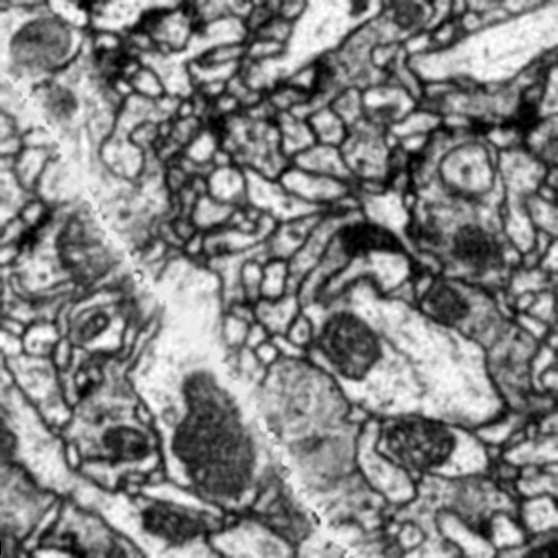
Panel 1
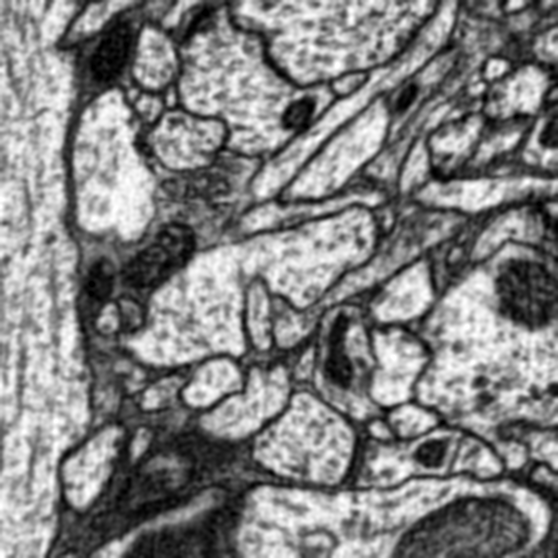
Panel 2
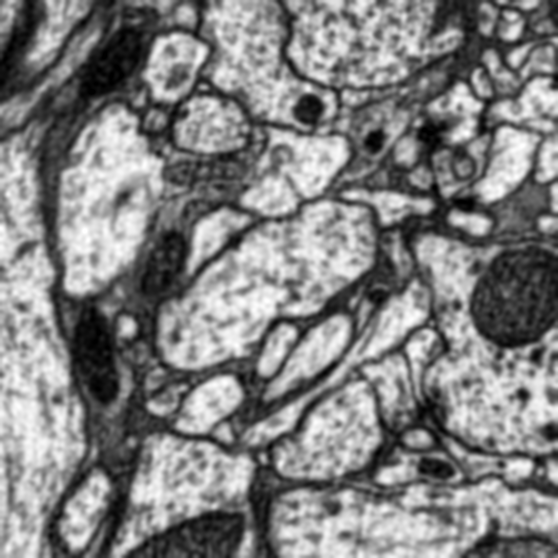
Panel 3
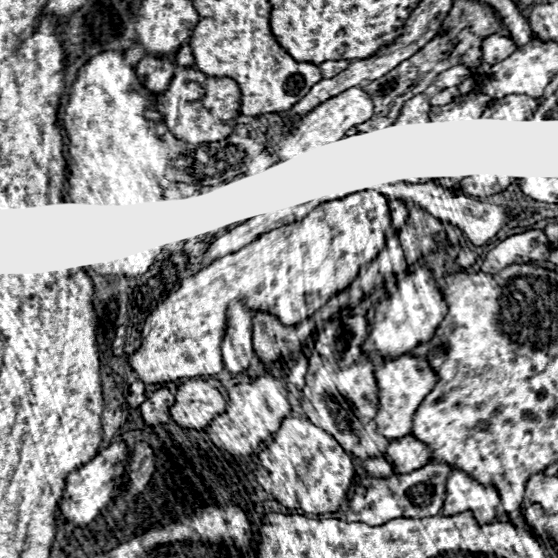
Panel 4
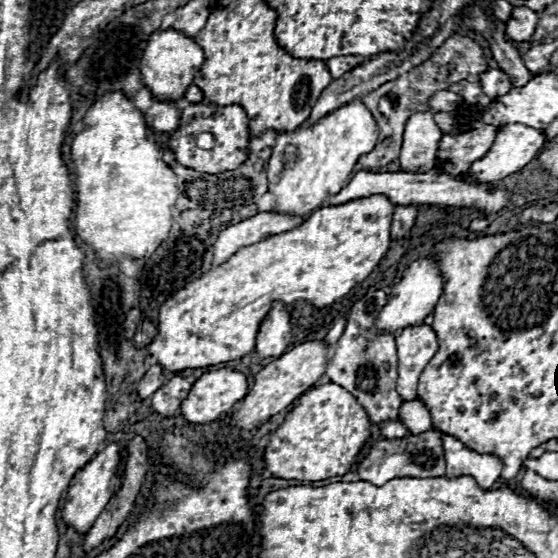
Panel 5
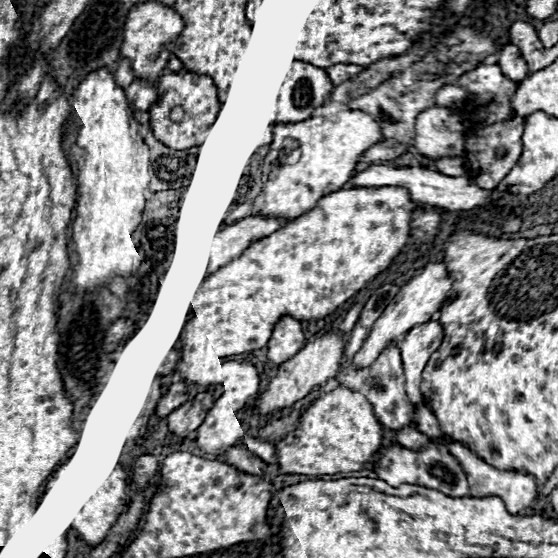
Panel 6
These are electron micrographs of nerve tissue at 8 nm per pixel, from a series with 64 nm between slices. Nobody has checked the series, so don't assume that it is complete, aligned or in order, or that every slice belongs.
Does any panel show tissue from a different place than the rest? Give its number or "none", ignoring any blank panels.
1

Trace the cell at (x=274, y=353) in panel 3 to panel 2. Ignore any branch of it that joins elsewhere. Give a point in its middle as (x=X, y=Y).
(x=259, y=327)

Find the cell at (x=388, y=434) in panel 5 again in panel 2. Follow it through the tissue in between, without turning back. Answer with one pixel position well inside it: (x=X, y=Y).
(x=379, y=430)

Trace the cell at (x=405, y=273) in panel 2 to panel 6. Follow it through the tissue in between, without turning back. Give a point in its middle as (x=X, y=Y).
(x=419, y=300)

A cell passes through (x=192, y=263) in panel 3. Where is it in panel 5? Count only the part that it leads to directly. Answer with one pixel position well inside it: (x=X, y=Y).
(x=266, y=226)

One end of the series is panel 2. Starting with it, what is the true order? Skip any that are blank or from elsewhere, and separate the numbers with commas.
2, 4, 5, 6, 3

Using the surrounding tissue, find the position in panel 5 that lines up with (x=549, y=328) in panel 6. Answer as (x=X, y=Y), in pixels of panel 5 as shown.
(x=546, y=345)

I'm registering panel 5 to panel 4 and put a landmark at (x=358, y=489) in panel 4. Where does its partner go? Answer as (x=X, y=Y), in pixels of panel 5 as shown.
(x=365, y=447)

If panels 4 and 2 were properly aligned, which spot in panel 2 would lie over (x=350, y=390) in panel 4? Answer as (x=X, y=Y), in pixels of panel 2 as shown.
(x=351, y=360)

